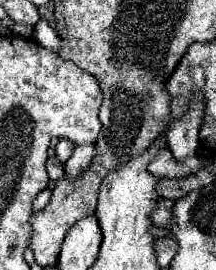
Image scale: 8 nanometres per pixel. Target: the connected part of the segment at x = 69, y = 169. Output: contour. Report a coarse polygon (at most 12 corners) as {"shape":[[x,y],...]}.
{"shape":[[75,145],[65,175],[73,179],[87,169],[95,145]]}

